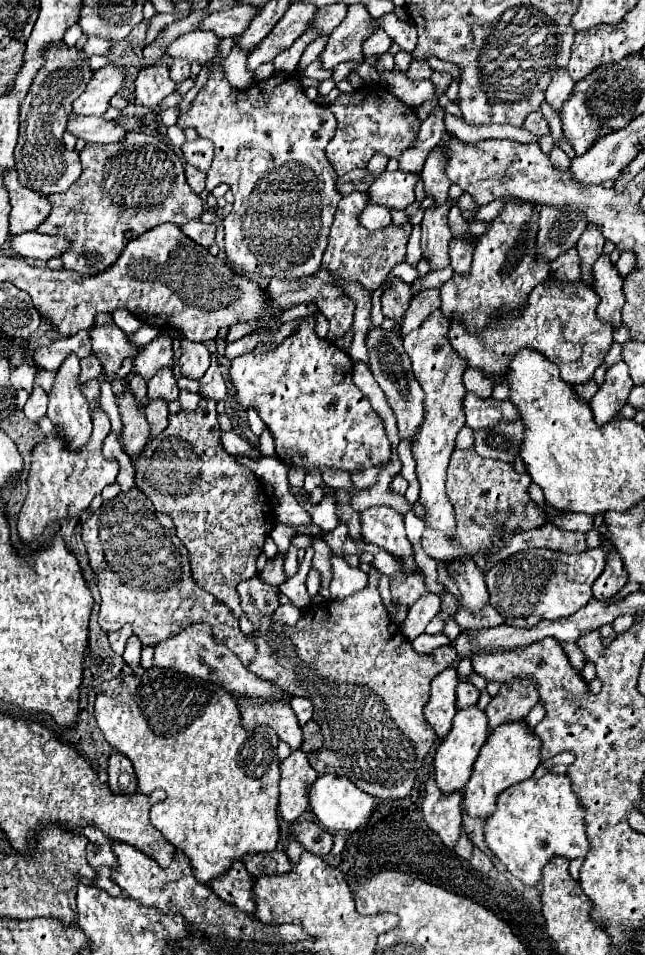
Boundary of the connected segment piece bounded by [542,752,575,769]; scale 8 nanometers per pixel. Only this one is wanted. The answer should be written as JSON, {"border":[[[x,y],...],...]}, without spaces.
{"border":[[[563,752],[560,753],[553,758],[550,758],[544,762],[542,762],[542,765],[545,766],[548,769],[552,769],[554,766],[559,765],[559,764],[564,764],[564,765],[571,765],[575,760],[575,756],[571,752]]]}

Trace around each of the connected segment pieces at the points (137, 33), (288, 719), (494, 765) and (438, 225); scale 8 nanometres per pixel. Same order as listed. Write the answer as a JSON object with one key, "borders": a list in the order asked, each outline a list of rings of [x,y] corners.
{"borders":[[[[149,20],[139,22],[139,24],[131,30],[131,34],[129,34],[129,42],[131,42],[131,44],[137,44],[137,46],[141,46],[141,48],[145,48],[145,46],[147,46],[147,44],[145,44],[147,28],[149,28]]],[[[247,698],[239,700],[239,710],[243,716],[243,726],[255,728],[259,724],[271,726],[277,736],[291,746],[291,752],[301,750],[303,732],[297,722],[297,716],[293,714],[291,706],[287,702],[251,702]]],[[[513,722],[513,724],[501,724],[497,730],[493,730],[483,744],[475,764],[473,764],[473,774],[463,788],[463,810],[471,818],[487,818],[497,810],[497,796],[507,790],[513,784],[519,784],[527,778],[533,776],[535,768],[539,766],[539,746],[541,742],[533,732],[525,726],[525,722]]],[[[445,202],[443,206],[433,204],[431,208],[425,210],[425,216],[421,222],[421,250],[431,270],[443,270],[449,266],[447,246],[453,238],[451,228],[447,224],[449,208],[451,208],[451,202]]]]}

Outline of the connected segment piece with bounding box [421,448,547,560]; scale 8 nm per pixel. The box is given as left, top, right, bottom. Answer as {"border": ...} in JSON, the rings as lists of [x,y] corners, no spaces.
{"border":[[[455,448],[447,468],[446,492],[449,494],[449,500],[453,500],[457,532],[449,538],[445,534],[425,530],[421,536],[423,550],[427,552],[427,556],[435,560],[451,560],[457,558],[461,552],[471,556],[475,552],[487,554],[491,544],[489,538],[497,528],[495,520],[491,520],[493,510],[499,510],[499,526],[503,526],[505,530],[515,530],[515,528],[527,530],[545,524],[547,522],[545,512],[531,502],[527,494],[527,486],[529,486],[527,474],[517,474],[511,464],[493,458],[481,458],[471,448],[467,450]]]}

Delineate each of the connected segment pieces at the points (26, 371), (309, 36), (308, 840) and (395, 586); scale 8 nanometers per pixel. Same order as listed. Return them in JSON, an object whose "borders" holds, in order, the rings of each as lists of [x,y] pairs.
{"borders":[[[[25,362],[23,366],[19,366],[17,370],[11,372],[11,382],[15,388],[25,388],[27,392],[33,390],[33,380],[35,380],[35,370],[29,362]]],[[[317,30],[305,32],[289,50],[283,50],[283,52],[273,60],[275,70],[277,70],[277,72],[293,72],[293,70],[297,68],[297,62],[299,62],[299,58],[301,58],[305,46],[307,46],[311,40],[315,40],[317,36],[319,36]]],[[[311,820],[293,822],[293,836],[311,854],[327,856],[333,846],[333,836],[325,828],[321,828],[319,824],[315,824]]],[[[409,576],[409,578],[397,578],[391,582],[391,596],[397,598],[401,604],[405,606],[413,606],[421,596],[429,594],[427,584],[425,584],[425,576]]]]}

